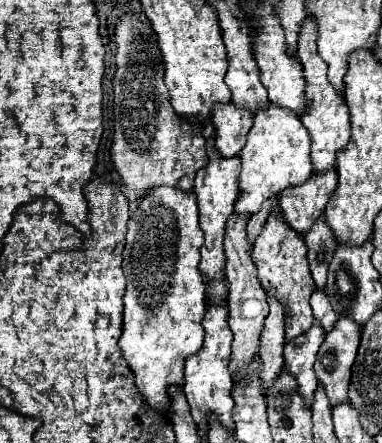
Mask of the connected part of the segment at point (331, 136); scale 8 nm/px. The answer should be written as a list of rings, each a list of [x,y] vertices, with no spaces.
[[[306,18],[304,24],[300,26],[298,52],[296,52],[304,66],[304,78],[306,78],[306,88],[304,88],[306,108],[300,116],[300,120],[312,136],[310,152],[312,152],[314,170],[324,172],[336,164],[336,152],[342,150],[342,146],[346,146],[350,140],[350,112],[344,102],[344,96],[338,94],[338,90],[330,84],[330,80],[326,76],[326,62],[316,52],[316,38],[318,38],[316,36],[316,20]]]

